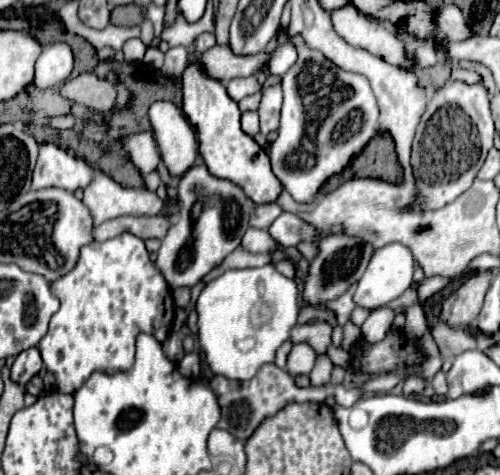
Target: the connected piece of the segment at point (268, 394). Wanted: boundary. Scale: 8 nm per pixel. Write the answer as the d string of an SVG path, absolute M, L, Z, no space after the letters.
M264 364L256 372L256 376L252 380L246 380L246 382L228 380L224 376L214 376L214 380L210 382L210 388L216 392L218 404L220 404L220 410L222 410L222 418L216 426L238 436L242 442L246 442L266 418L274 416L286 404L310 402L310 400L316 400L316 396L320 396L320 392L328 392L328 386L298 388L296 382L294 382L294 376L290 376L286 370L280 370L274 364Z

